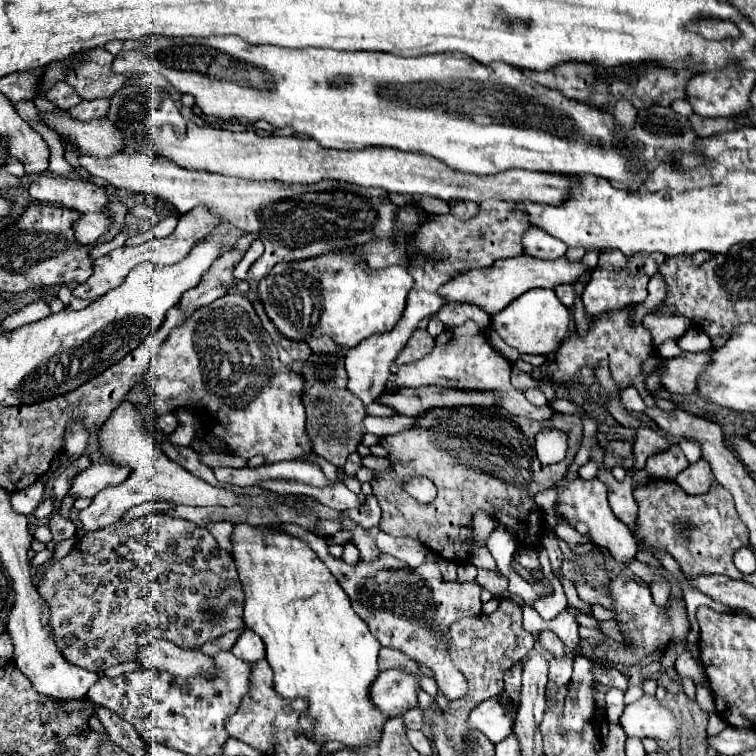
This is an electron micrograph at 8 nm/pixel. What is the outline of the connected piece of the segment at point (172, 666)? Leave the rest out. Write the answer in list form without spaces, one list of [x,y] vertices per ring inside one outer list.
[[[154,640],[148,646],[142,646],[138,652],[138,664],[142,668],[158,668],[170,672],[178,678],[206,678],[212,680],[214,674],[214,660],[200,650],[178,648],[168,640]]]

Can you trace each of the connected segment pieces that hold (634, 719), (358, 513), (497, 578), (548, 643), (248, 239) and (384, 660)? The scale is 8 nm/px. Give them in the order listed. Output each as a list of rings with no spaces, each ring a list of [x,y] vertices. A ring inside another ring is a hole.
[[[644,696],[638,702],[628,704],[620,716],[620,726],[626,736],[648,736],[666,742],[678,736],[674,714],[654,696]]]
[[[372,494],[364,502],[360,502],[360,506],[346,510],[346,516],[350,516],[350,520],[354,520],[354,524],[362,524],[362,528],[378,526],[378,522],[380,522],[378,500]]]
[[[478,570],[478,584],[482,586],[482,588],[486,588],[486,590],[490,590],[492,594],[494,594],[494,598],[498,598],[498,600],[512,600],[512,598],[508,598],[506,594],[506,588],[508,588],[508,580],[502,576],[502,574],[498,574],[498,572],[488,572],[488,570]]]
[[[544,630],[544,632],[538,632],[538,644],[550,652],[554,658],[562,658],[564,656],[564,646],[562,642],[558,640],[558,636],[554,636],[554,632],[550,630]]]
[[[242,234],[234,246],[230,250],[226,250],[210,268],[210,272],[206,272],[206,276],[202,276],[202,280],[198,282],[198,288],[192,288],[190,292],[186,292],[186,296],[182,296],[182,300],[178,302],[180,310],[184,312],[184,316],[190,316],[194,310],[198,310],[200,306],[206,306],[210,302],[214,302],[216,298],[224,296],[228,292],[228,288],[232,286],[234,278],[232,278],[232,270],[234,266],[242,260],[244,252],[250,248],[250,244],[256,240],[258,236],[250,236],[250,234]]]
[[[380,648],[380,654],[378,654],[378,668],[380,668],[380,670],[402,668],[402,670],[414,672],[414,662],[408,660],[406,656],[402,656],[402,652],[396,652],[396,650],[390,650],[390,648]]]

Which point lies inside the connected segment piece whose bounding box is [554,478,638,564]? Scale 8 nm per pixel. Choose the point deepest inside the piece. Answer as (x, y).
(587, 500)

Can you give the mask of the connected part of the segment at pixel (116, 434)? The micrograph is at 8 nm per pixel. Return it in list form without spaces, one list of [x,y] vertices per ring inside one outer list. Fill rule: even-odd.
[[[124,402],[120,404],[110,418],[104,422],[104,432],[102,432],[102,446],[104,452],[110,456],[114,464],[124,464],[132,468],[132,474],[128,480],[124,480],[120,486],[108,486],[102,492],[98,492],[92,500],[92,504],[86,510],[80,510],[78,518],[82,522],[84,532],[94,532],[100,530],[108,524],[118,522],[132,506],[142,504],[142,502],[172,502],[172,504],[186,504],[186,506],[234,506],[240,504],[244,508],[252,506],[276,506],[282,502],[272,502],[266,498],[248,498],[248,496],[236,496],[230,490],[214,488],[208,482],[196,478],[188,470],[184,470],[180,464],[172,462],[170,458],[164,456],[164,452],[154,444],[152,434],[148,426],[142,422],[140,412],[130,404]]]

